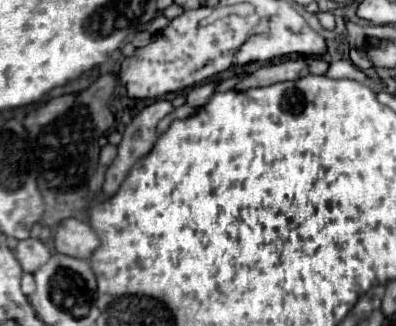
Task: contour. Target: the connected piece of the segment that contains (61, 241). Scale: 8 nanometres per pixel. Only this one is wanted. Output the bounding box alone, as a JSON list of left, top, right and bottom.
[55,219,99,259]

